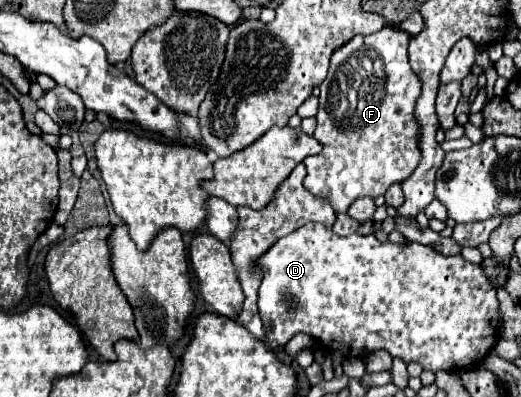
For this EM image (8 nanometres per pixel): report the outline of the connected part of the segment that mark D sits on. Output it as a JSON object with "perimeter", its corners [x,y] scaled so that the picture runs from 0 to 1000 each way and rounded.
{"perimeter":[[[585,564],[570,579],[562,579],[559,589],[543,594],[536,610],[528,610],[512,640],[501,645],[501,670],[505,670],[505,710],[501,710],[501,730],[497,730],[497,791],[505,796],[505,811],[520,821],[520,836],[512,841],[512,856],[532,861],[532,872],[547,872],[551,856],[570,841],[570,836],[585,836],[608,856],[616,856],[616,866],[624,866],[628,882],[655,882],[666,902],[674,897],[693,897],[693,887],[720,887],[739,877],[750,897],[774,902],[777,912],[804,912],[816,932],[839,937],[839,932],[866,932],[866,927],[900,927],[919,917],[935,887],[946,877],[950,866],[950,846],[954,846],[954,816],[958,816],[958,761],[954,761],[954,736],[942,725],[939,705],[931,700],[923,670],[896,660],[885,640],[877,645],[850,645],[843,635],[835,635],[827,620],[812,620],[800,610],[785,610],[777,620],[754,615],[754,610],[739,610],[731,615],[720,589],[708,594],[693,594],[693,589],[674,589],[662,599],[651,599],[639,589],[635,574],[628,574],[624,564]]]}

